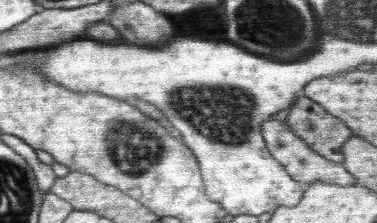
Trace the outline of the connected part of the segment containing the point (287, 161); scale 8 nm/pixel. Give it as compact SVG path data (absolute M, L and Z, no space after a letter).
M276 118L269 119L269 121L263 123L261 133L269 154L281 163L285 171L292 176L295 181L306 183L307 185L317 180L342 186L358 184L357 179L344 169L343 164L335 164L333 161L328 161L325 157L321 157L313 152L301 138L298 138L297 135L285 125L285 122L281 123L281 121L277 121Z

